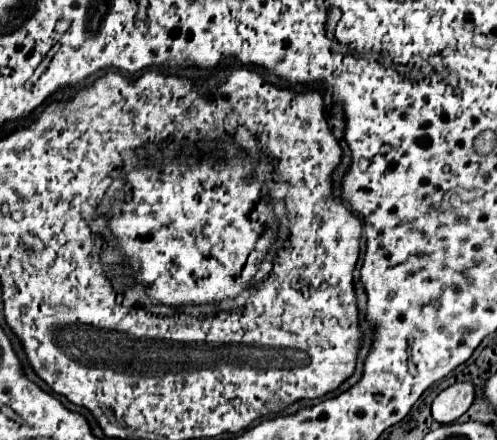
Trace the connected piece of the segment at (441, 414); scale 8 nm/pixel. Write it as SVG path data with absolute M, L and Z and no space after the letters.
M457 382L449 388L445 388L431 406L433 418L439 424L455 422L459 416L463 416L471 404L475 402L475 384L473 382Z

